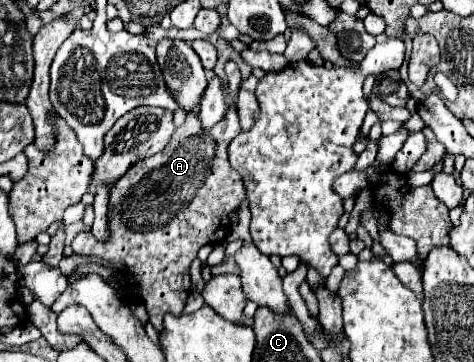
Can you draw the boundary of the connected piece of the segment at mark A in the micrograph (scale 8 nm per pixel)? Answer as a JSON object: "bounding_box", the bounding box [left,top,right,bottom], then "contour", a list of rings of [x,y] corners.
{"bounding_box":[73,103,245,333],"contour":[[[233,103],[223,119],[213,125],[211,129],[205,129],[201,125],[201,119],[197,111],[189,111],[185,123],[175,129],[169,145],[143,161],[137,161],[113,187],[109,195],[109,239],[107,241],[95,241],[91,231],[81,231],[73,239],[73,251],[77,255],[95,255],[111,265],[123,265],[125,273],[129,275],[129,283],[125,287],[127,297],[137,297],[131,301],[141,301],[147,307],[147,313],[153,317],[153,327],[163,333],[163,317],[165,313],[181,315],[187,297],[191,293],[191,277],[189,277],[189,265],[197,257],[197,251],[205,243],[221,243],[229,229],[229,213],[241,205],[245,195],[243,179],[235,169],[231,169],[227,151],[229,143],[241,133],[239,127],[239,115],[237,105]]]}

